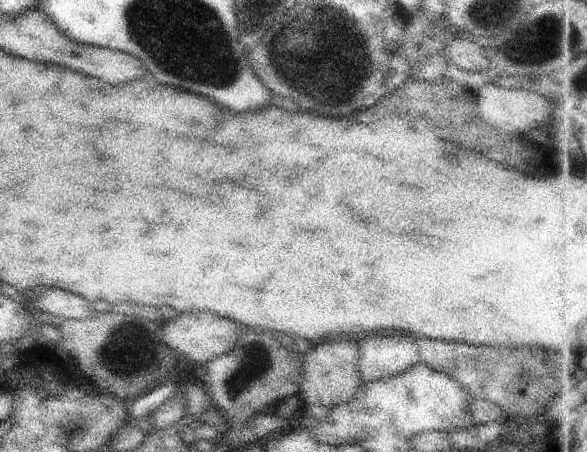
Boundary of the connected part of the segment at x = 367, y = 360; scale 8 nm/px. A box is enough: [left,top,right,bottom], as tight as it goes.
[360,331,421,384]

